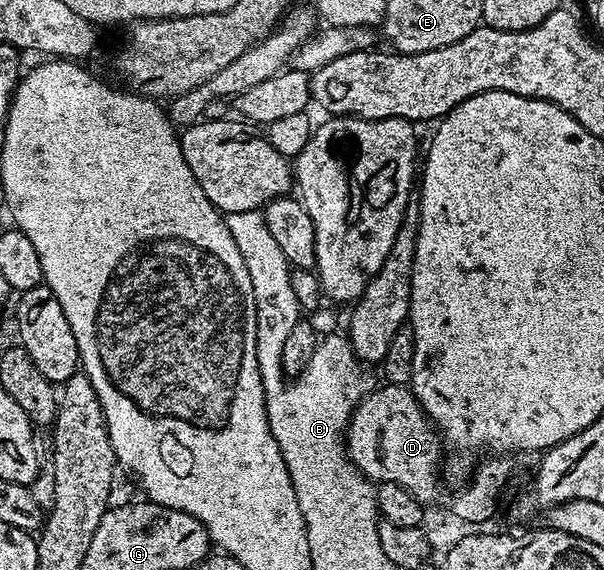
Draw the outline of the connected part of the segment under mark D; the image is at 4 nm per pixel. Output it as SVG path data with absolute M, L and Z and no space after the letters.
M386 383L375 389L373 393L369 393L350 417L350 424L346 430L346 444L350 460L363 477L369 477L375 483L383 481L396 483L412 491L412 495L416 495L416 499L423 503L437 499L440 466L444 461L444 445L433 421L422 409L421 403L414 398L413 389L404 385Z

